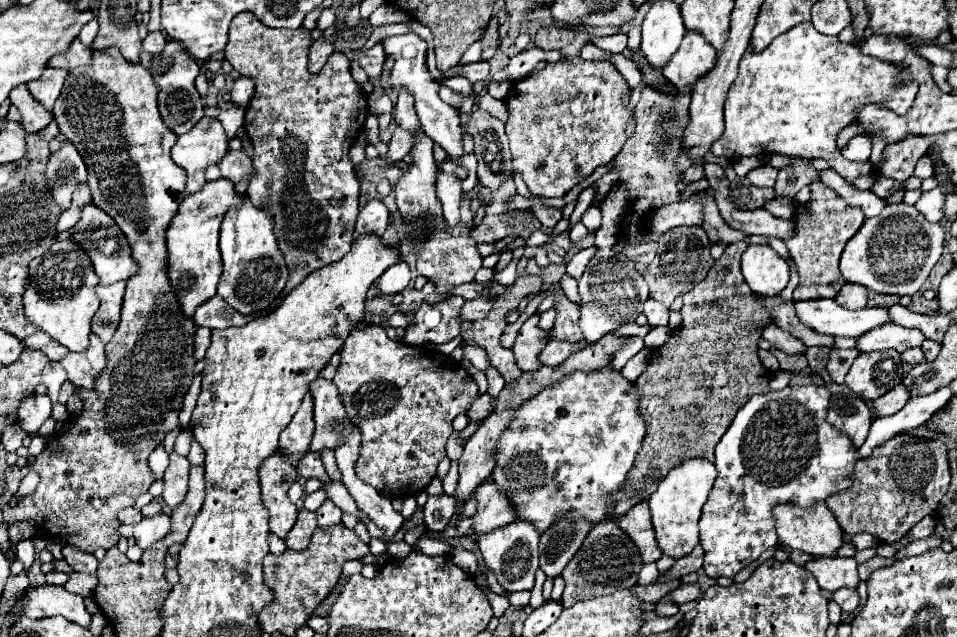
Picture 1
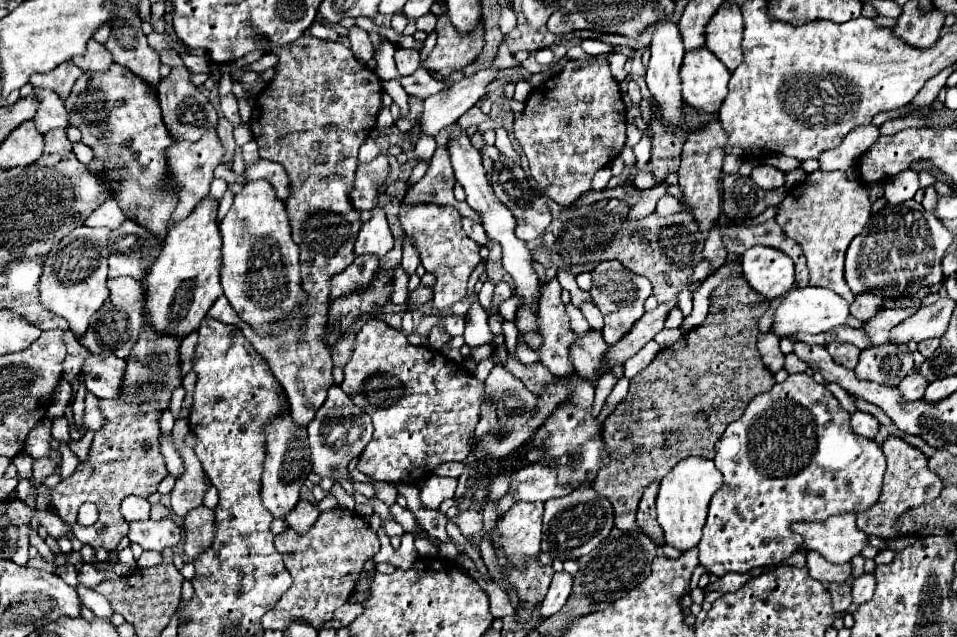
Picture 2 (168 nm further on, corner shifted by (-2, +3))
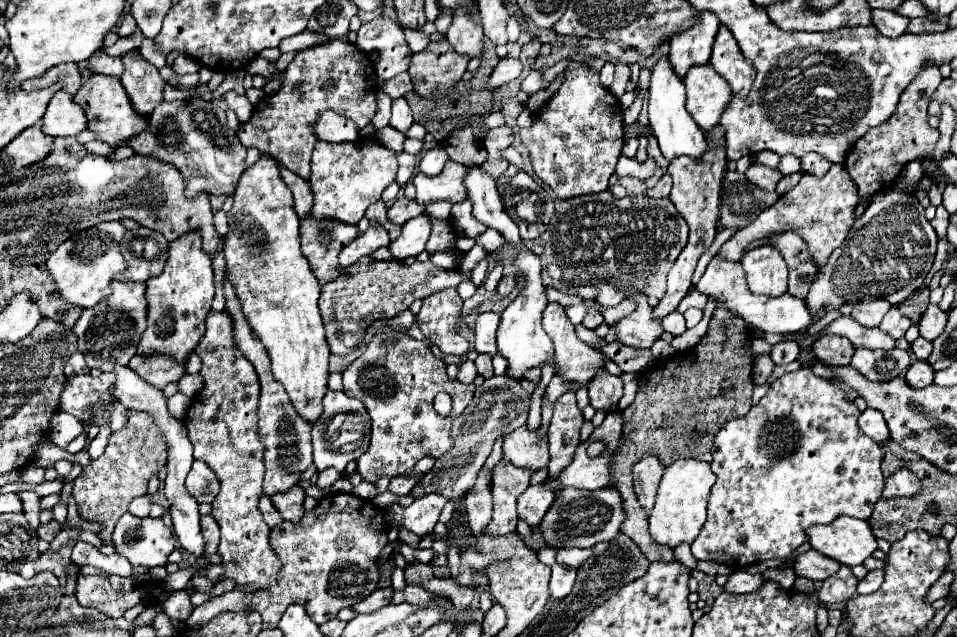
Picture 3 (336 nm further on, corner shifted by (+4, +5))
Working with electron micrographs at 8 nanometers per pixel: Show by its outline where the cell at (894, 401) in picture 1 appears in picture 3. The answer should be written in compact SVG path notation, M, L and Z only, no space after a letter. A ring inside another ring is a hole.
M918 360L918 362L910 364L908 374L906 374L906 382L908 382L912 388L926 388L926 386L932 384L934 374L936 374L936 370L934 370L928 362Z

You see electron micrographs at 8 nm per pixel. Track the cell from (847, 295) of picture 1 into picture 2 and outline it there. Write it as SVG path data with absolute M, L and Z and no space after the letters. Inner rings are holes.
M862 292L854 296L854 302L850 304L850 314L862 322L870 320L874 312L882 306L882 298L872 294L872 292Z

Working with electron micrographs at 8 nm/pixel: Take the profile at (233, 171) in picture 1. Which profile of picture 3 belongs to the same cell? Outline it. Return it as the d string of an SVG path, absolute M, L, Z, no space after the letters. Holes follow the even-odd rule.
M284 166L280 170L280 174L282 174L282 180L288 184L288 188L294 192L294 208L296 208L298 216L300 218L310 216L310 210L312 210L312 204L314 204L314 194L312 194L312 188L310 188L308 180L300 178L298 174L290 172Z

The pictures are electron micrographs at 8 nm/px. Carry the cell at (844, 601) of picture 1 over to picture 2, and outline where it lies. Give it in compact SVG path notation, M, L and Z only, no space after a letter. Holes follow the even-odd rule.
M862 574L852 582L852 602L856 606L868 602L874 594L874 574Z

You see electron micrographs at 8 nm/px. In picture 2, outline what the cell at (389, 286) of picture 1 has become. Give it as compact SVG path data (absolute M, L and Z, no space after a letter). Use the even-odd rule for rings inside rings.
M410 242L404 244L404 254L402 254L402 268L408 276L412 276L416 272L420 264L420 258L418 258L418 252L414 250L414 246L410 246Z

